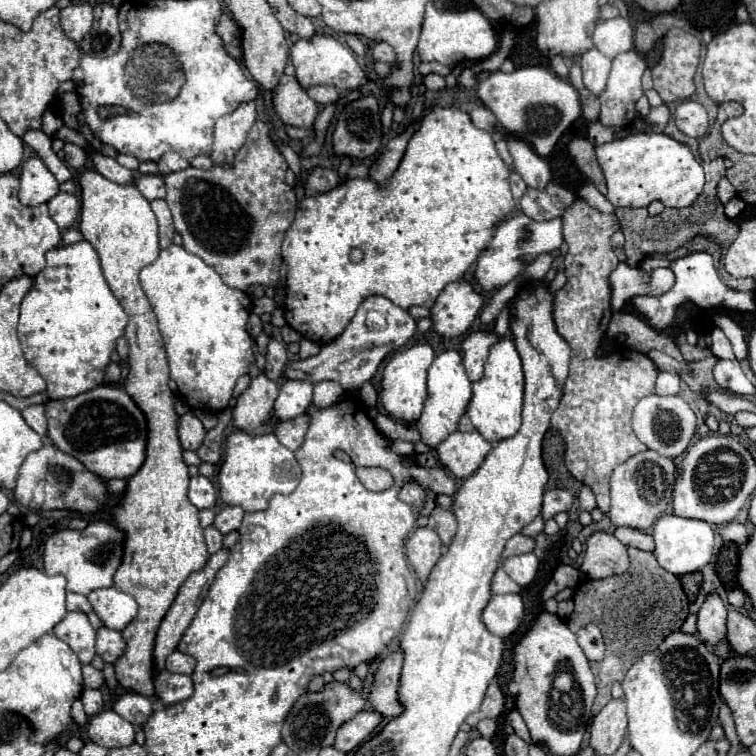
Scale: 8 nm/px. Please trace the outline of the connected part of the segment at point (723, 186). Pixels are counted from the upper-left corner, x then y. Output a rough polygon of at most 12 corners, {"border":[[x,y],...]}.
{"border":[[722,178],[718,184],[718,198],[726,204],[734,198],[734,186],[728,178]]}

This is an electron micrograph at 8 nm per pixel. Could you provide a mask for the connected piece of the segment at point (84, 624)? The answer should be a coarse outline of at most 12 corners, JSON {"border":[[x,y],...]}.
{"border":[[68,612],[54,628],[82,664],[94,658],[96,630],[82,612]]}

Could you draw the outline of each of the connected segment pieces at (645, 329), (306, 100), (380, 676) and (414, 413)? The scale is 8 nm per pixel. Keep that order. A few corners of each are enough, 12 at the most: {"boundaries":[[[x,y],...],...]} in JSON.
{"boundaries":[[[616,312],[608,336],[626,334],[626,346],[652,348],[684,360],[678,346],[628,312]],[[294,76],[274,90],[274,112],[294,128],[312,128],[318,104]],[[402,652],[380,662],[370,686],[376,712],[396,718],[404,712],[398,700]],[[430,344],[396,352],[384,368],[382,404],[396,420],[416,422]]]}

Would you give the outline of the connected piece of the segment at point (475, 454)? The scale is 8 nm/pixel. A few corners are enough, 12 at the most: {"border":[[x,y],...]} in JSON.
{"border":[[456,430],[436,454],[454,478],[478,470],[490,448],[480,432]]}

